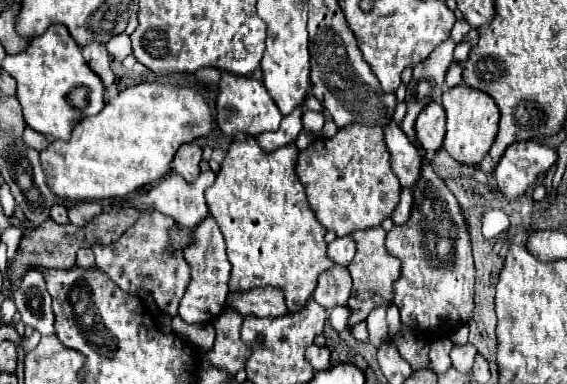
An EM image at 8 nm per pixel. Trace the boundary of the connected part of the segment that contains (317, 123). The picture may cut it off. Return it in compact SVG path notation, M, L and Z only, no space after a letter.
M304 110L304 114L302 114L302 126L304 126L304 132L310 132L314 136L322 136L324 114L312 112L312 110Z

